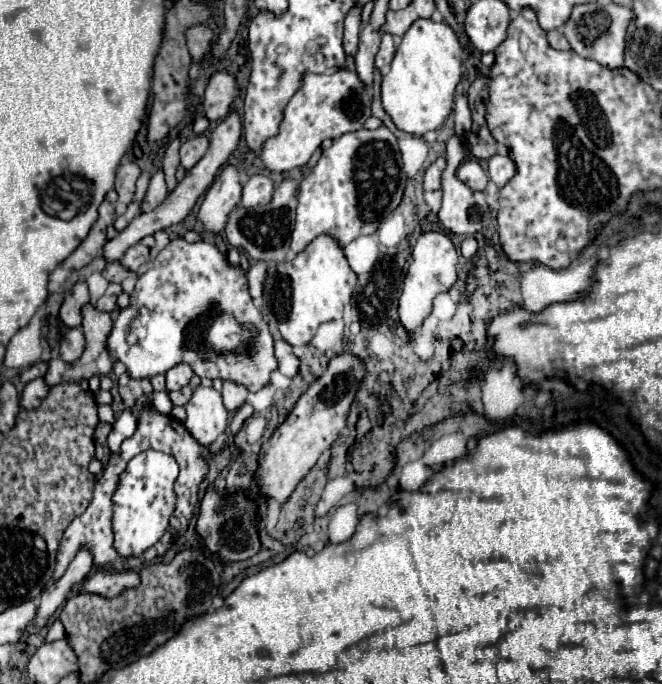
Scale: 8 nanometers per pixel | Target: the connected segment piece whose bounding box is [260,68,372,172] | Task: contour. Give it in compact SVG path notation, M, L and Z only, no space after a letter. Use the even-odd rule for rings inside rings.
M340 68L334 74L304 74L302 88L290 98L278 136L266 140L260 158L272 172L302 168L324 140L334 140L346 132L364 128L372 116L372 86L364 84L356 72Z

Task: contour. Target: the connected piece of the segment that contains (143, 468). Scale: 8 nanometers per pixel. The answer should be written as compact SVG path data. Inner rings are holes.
M146 450L134 456L120 474L118 488L112 494L112 532L114 548L122 558L142 556L168 530L170 516L176 510L174 482L178 472L180 468L172 456Z

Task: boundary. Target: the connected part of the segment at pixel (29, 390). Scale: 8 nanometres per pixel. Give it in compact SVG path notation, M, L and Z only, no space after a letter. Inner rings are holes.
M36 378L36 380L32 380L32 382L28 382L28 384L24 386L22 396L20 396L20 406L22 406L22 408L28 408L28 410L38 408L46 394L48 394L48 386L44 384L42 378Z

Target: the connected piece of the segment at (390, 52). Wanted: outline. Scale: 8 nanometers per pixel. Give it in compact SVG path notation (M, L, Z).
M384 34L384 36L382 36L382 44L380 44L380 50L378 50L378 54L376 54L376 66L380 68L382 75L387 73L385 68L388 68L388 64L392 62L394 54L396 54L394 36L388 36L388 34Z

